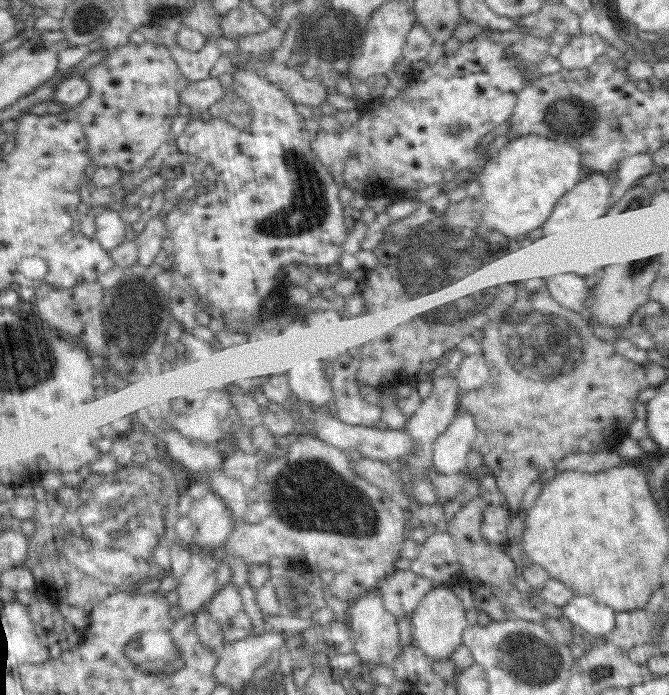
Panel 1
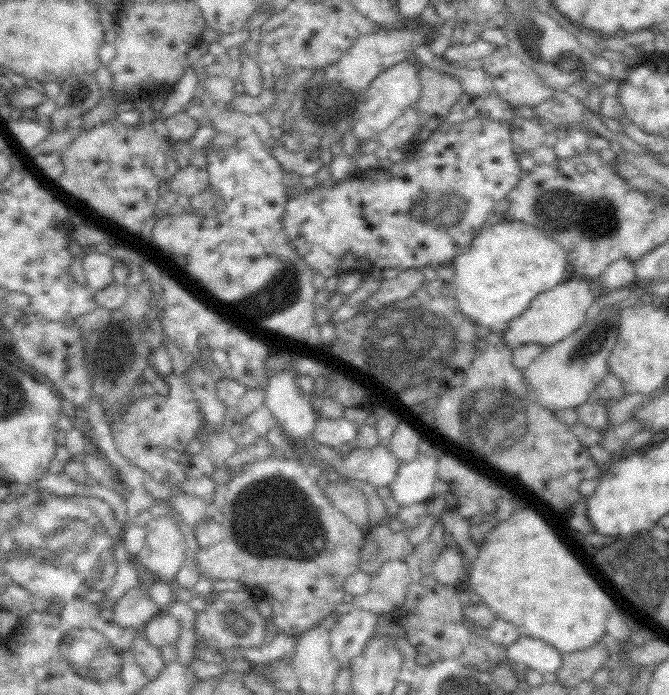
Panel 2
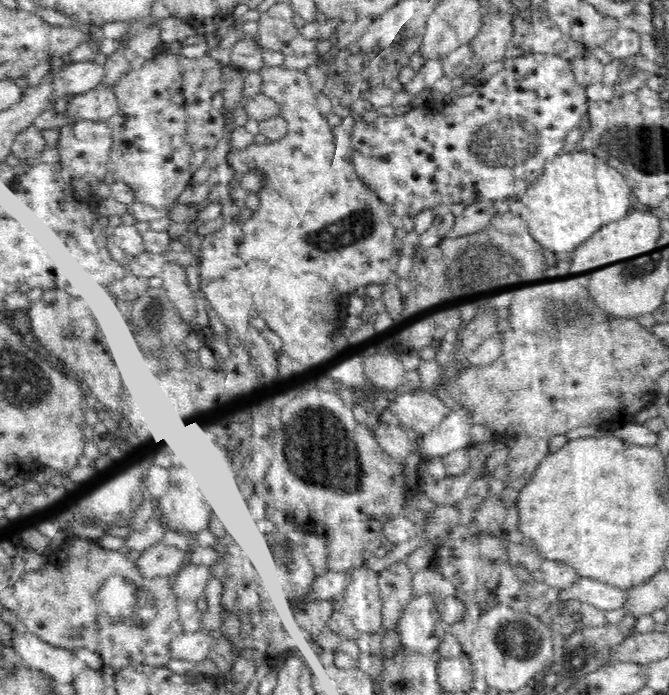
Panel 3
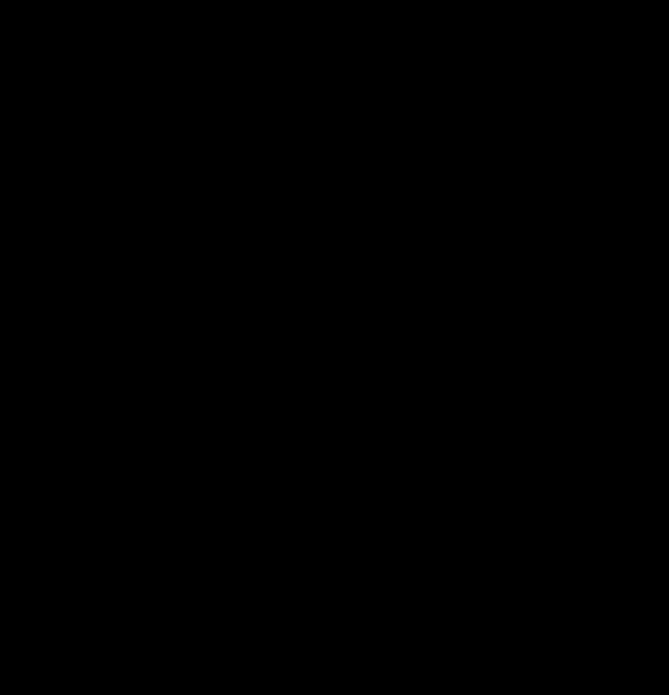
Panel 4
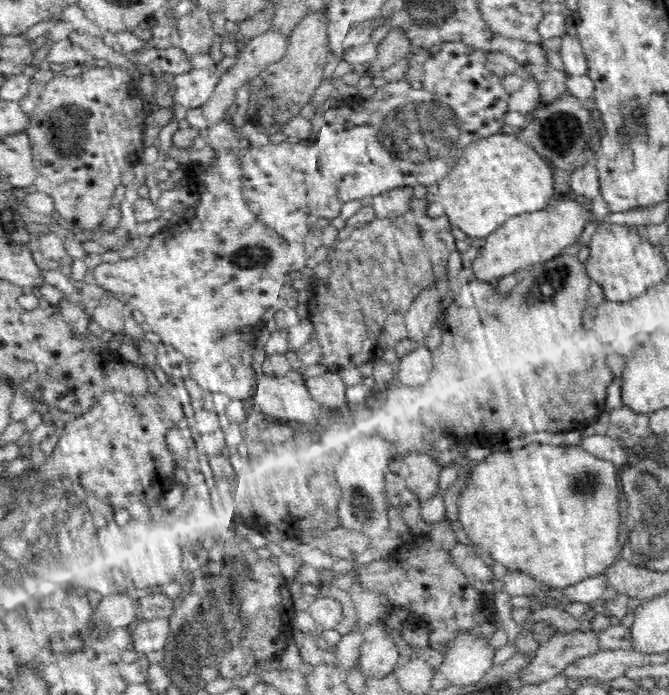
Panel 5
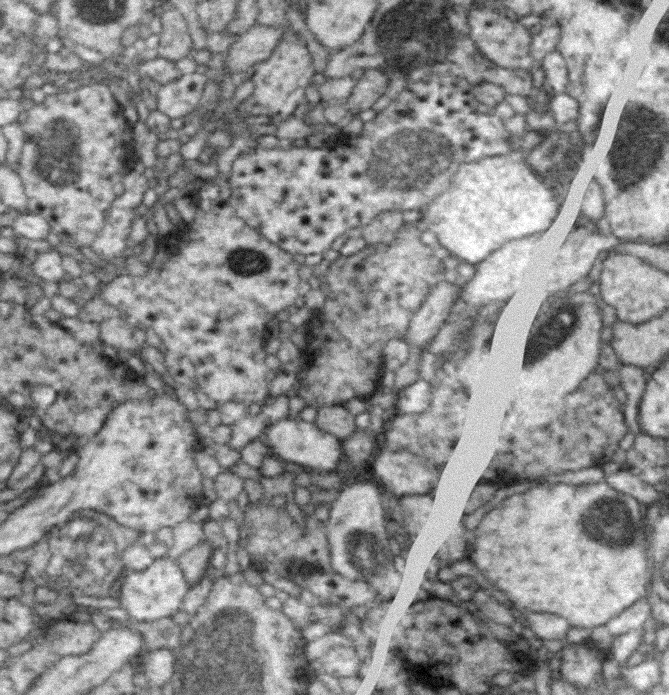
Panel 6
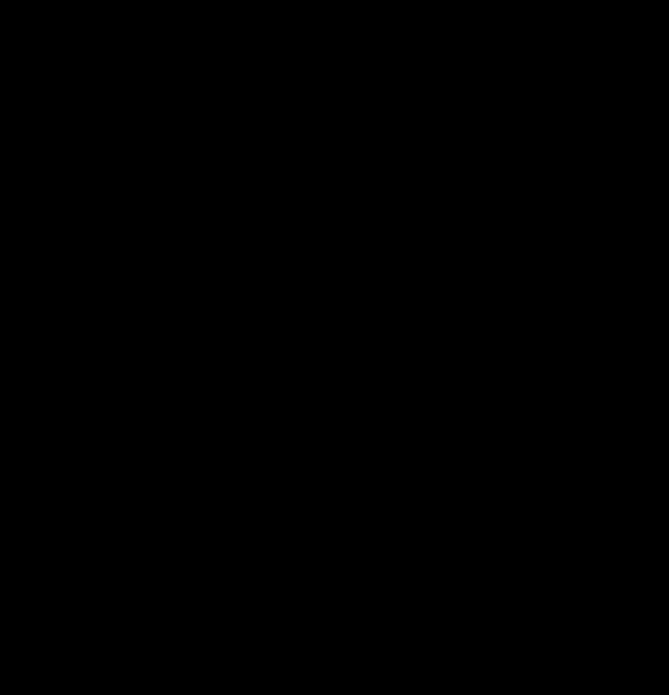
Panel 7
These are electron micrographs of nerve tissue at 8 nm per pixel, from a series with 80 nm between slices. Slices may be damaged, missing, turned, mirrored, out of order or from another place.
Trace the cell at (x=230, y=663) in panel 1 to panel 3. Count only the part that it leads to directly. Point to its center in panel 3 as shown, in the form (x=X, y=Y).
(x=193, y=648)

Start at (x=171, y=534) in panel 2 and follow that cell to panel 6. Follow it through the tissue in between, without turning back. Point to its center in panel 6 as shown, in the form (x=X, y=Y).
(x=152, y=596)

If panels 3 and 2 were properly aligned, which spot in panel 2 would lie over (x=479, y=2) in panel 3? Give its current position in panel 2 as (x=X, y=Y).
(x=421, y=65)

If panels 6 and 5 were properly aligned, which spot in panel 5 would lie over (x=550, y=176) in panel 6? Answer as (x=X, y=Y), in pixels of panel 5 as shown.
(x=553, y=153)

